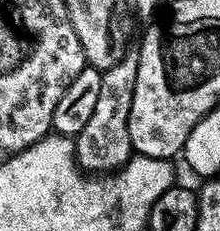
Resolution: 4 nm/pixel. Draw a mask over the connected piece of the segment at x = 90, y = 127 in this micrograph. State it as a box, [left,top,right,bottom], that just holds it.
[73,50,138,174]

